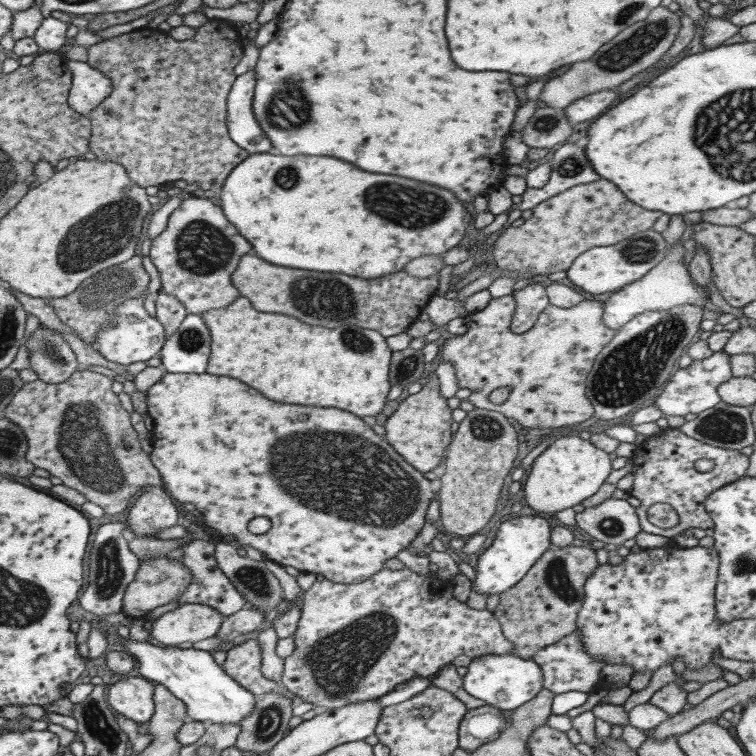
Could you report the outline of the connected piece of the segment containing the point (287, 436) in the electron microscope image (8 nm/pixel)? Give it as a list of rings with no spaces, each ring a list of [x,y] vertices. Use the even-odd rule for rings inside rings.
[[[165,371],[165,374],[159,378],[157,382],[151,385],[147,391],[144,393],[145,395],[145,404],[146,411],[148,416],[152,419],[153,428],[151,430],[151,445],[152,450],[148,454],[150,458],[151,464],[158,470],[160,474],[160,478],[163,482],[163,486],[165,486],[165,491],[169,492],[169,496],[177,503],[177,502],[189,502],[192,504],[195,509],[201,513],[204,517],[204,524],[213,528],[213,530],[217,530],[220,535],[223,536],[234,536],[234,540],[239,545],[247,545],[265,556],[266,559],[269,559],[273,563],[277,563],[281,566],[291,566],[291,568],[295,568],[300,572],[309,572],[309,574],[321,574],[324,579],[330,580],[331,582],[343,584],[351,584],[355,582],[361,582],[366,578],[369,578],[373,573],[379,572],[384,566],[386,561],[389,559],[393,559],[396,557],[397,553],[403,549],[406,549],[408,545],[413,541],[413,538],[417,536],[417,533],[423,527],[423,523],[425,523],[425,512],[427,510],[427,505],[433,499],[435,499],[435,492],[431,490],[431,484],[428,480],[426,480],[422,473],[418,470],[415,470],[411,464],[409,464],[406,460],[403,460],[402,456],[399,456],[394,450],[393,447],[384,439],[384,437],[380,437],[377,434],[373,433],[371,427],[369,427],[362,419],[350,412],[345,410],[339,410],[338,408],[331,408],[330,406],[305,406],[299,404],[277,404],[277,402],[271,402],[271,400],[267,400],[267,398],[263,398],[257,390],[253,390],[253,388],[249,388],[249,386],[245,386],[245,384],[241,384],[239,380],[235,380],[235,378],[227,378],[227,376],[219,376],[219,378],[215,378],[215,375],[201,373],[201,374],[187,374],[187,373],[168,373]],[[257,516],[265,516],[269,522],[271,522],[271,528],[265,534],[253,534],[247,530],[247,522],[251,522],[253,518],[257,518]]]

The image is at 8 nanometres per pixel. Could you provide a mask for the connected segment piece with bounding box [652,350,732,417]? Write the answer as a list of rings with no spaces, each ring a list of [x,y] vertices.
[[[712,352],[710,357],[701,361],[692,360],[685,368],[677,368],[666,380],[661,392],[654,398],[652,404],[662,416],[685,416],[685,414],[699,414],[720,401],[717,387],[731,376],[730,355],[726,352]]]

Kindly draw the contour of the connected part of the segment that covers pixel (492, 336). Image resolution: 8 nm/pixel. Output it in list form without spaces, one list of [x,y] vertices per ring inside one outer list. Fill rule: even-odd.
[[[511,293],[499,298],[490,298],[489,302],[478,311],[473,311],[472,313],[467,313],[463,316],[463,320],[467,330],[459,336],[453,336],[451,339],[447,339],[442,345],[442,350],[438,352],[441,355],[441,361],[451,361],[453,363],[453,368],[455,370],[455,376],[457,379],[458,388],[469,388],[471,390],[470,396],[467,398],[475,409],[490,410],[501,413],[507,418],[513,418],[518,424],[525,428],[557,428],[559,426],[575,425],[577,423],[583,422],[590,418],[593,414],[593,407],[589,400],[587,400],[585,394],[585,381],[587,373],[593,364],[594,358],[597,353],[611,340],[614,335],[615,330],[607,328],[601,322],[601,315],[603,310],[603,305],[601,301],[594,299],[583,299],[579,304],[572,306],[571,308],[559,308],[548,304],[535,319],[535,322],[521,334],[511,332],[511,327],[514,326],[516,302],[514,301],[513,295]],[[495,388],[509,388],[509,393],[507,398],[501,404],[493,404],[487,399],[487,395],[491,390]]]

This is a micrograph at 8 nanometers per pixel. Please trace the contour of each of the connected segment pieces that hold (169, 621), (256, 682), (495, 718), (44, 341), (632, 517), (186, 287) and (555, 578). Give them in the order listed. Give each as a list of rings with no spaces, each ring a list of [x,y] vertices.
[[[183,603],[151,621],[149,636],[164,645],[193,643],[214,636],[223,620],[211,607]]]
[[[256,632],[235,642],[235,646],[227,648],[226,657],[221,668],[239,686],[256,696],[274,692],[291,698],[293,702],[300,702],[298,697],[290,693],[280,682],[276,683],[261,676],[259,665],[261,662],[261,647],[255,638]]]
[[[491,705],[467,709],[458,724],[458,748],[469,754],[484,742],[495,740],[505,726],[505,716]]]
[[[49,329],[37,330],[24,341],[29,355],[29,366],[37,378],[47,384],[67,380],[76,370],[77,361],[61,335]]]
[[[613,498],[575,513],[575,523],[579,530],[604,545],[621,546],[625,540],[633,539],[641,529],[633,506],[626,500]]]
[[[189,196],[171,211],[165,228],[150,240],[148,257],[159,273],[160,292],[174,296],[183,305],[187,314],[199,315],[212,308],[225,308],[240,296],[230,279],[239,258],[247,254],[249,248],[251,246],[247,244],[247,240],[241,238],[237,230],[225,220],[220,206],[203,197]]]
[[[580,543],[563,548],[550,546],[519,582],[498,596],[492,615],[498,621],[502,635],[511,642],[514,654],[532,660],[537,650],[575,631],[584,582],[598,566],[595,552]]]

